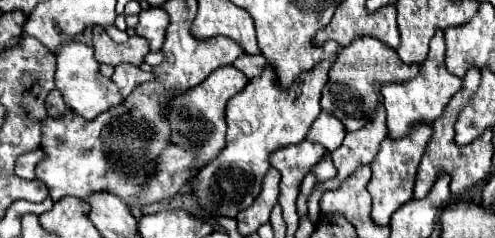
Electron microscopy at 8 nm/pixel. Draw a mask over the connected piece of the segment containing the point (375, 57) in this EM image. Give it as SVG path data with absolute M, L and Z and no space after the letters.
M356 38L350 46L342 48L338 58L334 60L330 68L330 80L322 90L322 110L332 112L342 124L346 132L360 130L368 122L372 122L372 106L378 106L378 94L376 88L390 84L390 82L406 82L416 78L420 72L418 66L408 66L400 62L398 54L384 46L382 42L376 42L376 38Z

